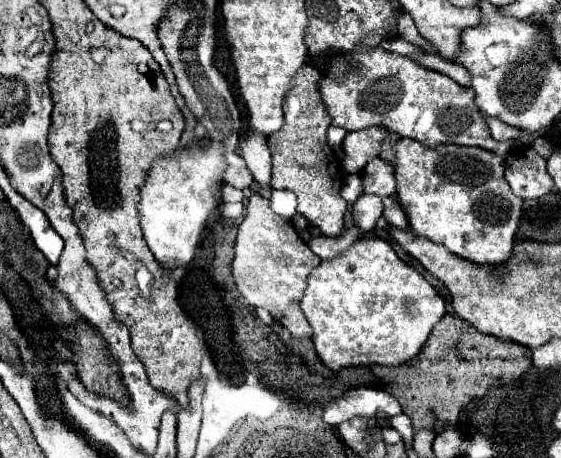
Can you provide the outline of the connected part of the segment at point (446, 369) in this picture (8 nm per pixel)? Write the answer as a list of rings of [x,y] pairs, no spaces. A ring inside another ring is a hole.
[[[446,315],[436,323],[436,329],[432,329],[428,345],[424,345],[412,361],[396,367],[372,365],[372,373],[384,383],[384,389],[398,399],[402,411],[412,419],[414,431],[420,431],[424,427],[434,429],[434,419],[456,425],[460,411],[468,403],[484,397],[490,387],[518,379],[530,365],[530,349],[514,341],[484,335],[458,315]],[[498,361],[508,361],[508,365],[498,365]]]

